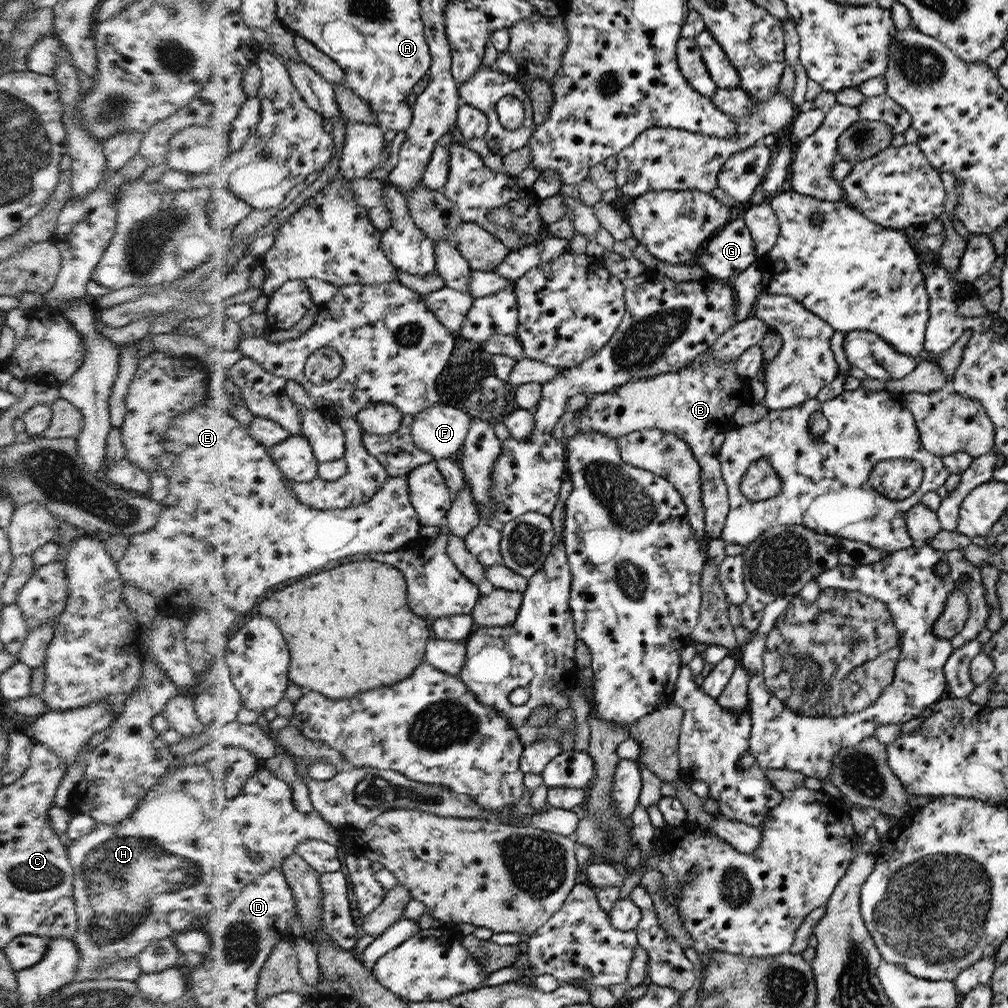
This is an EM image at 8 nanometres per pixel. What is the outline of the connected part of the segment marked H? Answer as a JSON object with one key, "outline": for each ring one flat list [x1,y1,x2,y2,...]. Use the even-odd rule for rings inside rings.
{"outline":[[184,764,176,766,172,771,168,771,163,777,153,786,146,796,138,803,138,806,130,813,128,818,115,822,114,824,104,824,97,822,94,831,84,837,72,840,68,846,68,856,73,866,73,897,78,915,77,931,74,937,74,942,78,947,80,960,78,961,76,978,77,980,96,980,101,976,103,966,122,960,123,958,137,958,152,941,162,940,166,937,174,937,175,933,170,931,167,916,170,912,180,909,193,914,194,920,200,924,210,911,226,910,237,896,240,896,245,888,253,883,253,880,258,880,261,876,268,874,275,868,283,868,284,860,287,857,293,856,297,852,298,847,307,840,318,839,323,840,336,846,342,846,346,842,345,836,340,834,339,829,328,822,319,811,304,812,298,808,297,803,297,788,293,782,284,780,276,776,274,770,270,770,268,765,262,766,260,770,246,783,242,792,236,798,228,798,226,794,226,779,225,774,222,774,221,782,216,782,215,774,210,774,210,771,205,765,200,764],[252,853,263,854,262,861,256,860,251,856]]}

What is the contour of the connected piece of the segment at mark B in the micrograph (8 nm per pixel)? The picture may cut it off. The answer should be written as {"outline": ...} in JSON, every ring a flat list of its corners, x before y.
{"outline":[[709,349,705,353,699,354,689,365,686,365,684,369,679,371,660,373,636,380,632,379,626,381,626,384,623,384,621,388,595,394,587,402,588,406,575,423,578,426,577,432,599,432,604,436,616,439,630,432,648,428,665,430,666,432,677,434,678,438,684,438,689,443,689,446,692,447,692,451,701,465,701,494,704,496,705,505,705,531,710,539,714,539,720,538,725,528,729,494,726,494,727,484,724,474,720,472,721,461,719,458,716,458,716,454,710,454,712,452,712,438,718,432,718,424,726,424,728,422,724,418,732,418,739,406,753,404,754,402,750,395,750,379,738,376,735,369,737,368,736,360,730,359,723,363,711,360,713,360,713,353]]}

